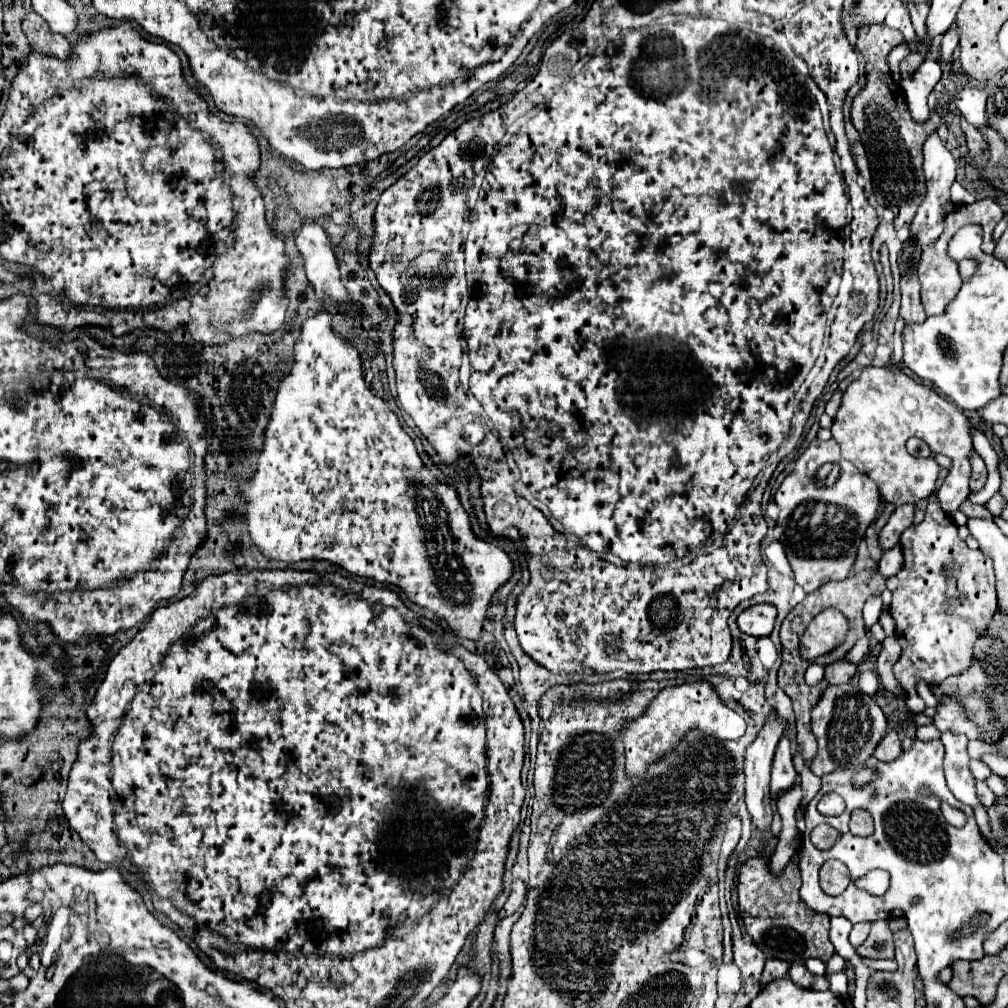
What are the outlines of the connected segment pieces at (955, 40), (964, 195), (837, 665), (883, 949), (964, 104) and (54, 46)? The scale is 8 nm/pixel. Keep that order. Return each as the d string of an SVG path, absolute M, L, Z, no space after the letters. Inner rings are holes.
M953 27L947 31L947 35L943 35L941 39L941 63L949 65L953 63L953 51L959 45L959 31L955 31Z
M955 183L951 189L953 189L953 191L951 191L951 201L955 201L957 205L965 205L965 203L977 201L977 197L971 197L959 183Z
M845 657L827 665L825 667L825 679L829 681L829 685L841 685L841 683L849 683L851 679L851 669L857 669L855 663L847 661Z
M873 921L869 937L857 947L857 953L867 959L893 959L893 931L889 923Z
M965 87L953 95L953 103L961 111L961 115L977 127L983 127L987 123L985 101L987 101L987 91L983 87Z
M27 13L27 15L23 17L23 33L27 35L31 49L49 53L49 55L53 55L53 57L57 57L57 59L61 59L61 61L69 57L71 43L69 43L63 35L53 33L53 31L47 27L47 23L43 23L43 17L41 17L41 15Z

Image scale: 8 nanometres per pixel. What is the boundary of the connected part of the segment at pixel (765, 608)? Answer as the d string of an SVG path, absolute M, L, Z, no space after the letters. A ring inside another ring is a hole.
M761 603L741 611L737 617L737 625L747 635L763 637L763 635L771 635L775 619L777 619L777 609L773 605Z

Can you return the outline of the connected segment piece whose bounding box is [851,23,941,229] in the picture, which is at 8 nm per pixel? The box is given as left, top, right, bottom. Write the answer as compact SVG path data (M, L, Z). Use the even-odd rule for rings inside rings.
M885 23L865 25L859 29L857 49L865 57L867 85L853 99L851 123L861 135L861 143L867 151L873 189L879 205L893 209L897 229L909 229L919 203L923 203L923 143L931 133L939 129L941 117L937 113L931 113L931 117L923 123L913 121L905 103L903 89L893 81L887 65L887 53L901 41L903 35L889 29Z

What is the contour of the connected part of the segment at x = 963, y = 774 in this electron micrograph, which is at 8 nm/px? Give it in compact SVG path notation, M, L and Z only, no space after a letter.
M945 731L941 741L945 745L945 777L951 793L965 805L977 805L979 799L975 795L975 779L967 767L967 737Z

